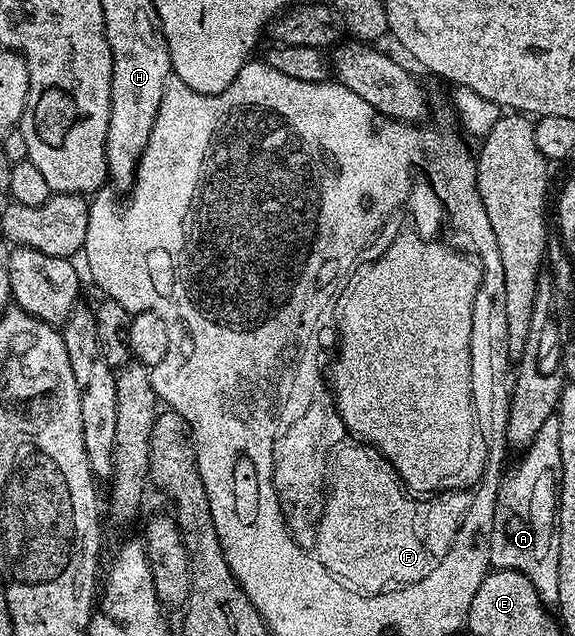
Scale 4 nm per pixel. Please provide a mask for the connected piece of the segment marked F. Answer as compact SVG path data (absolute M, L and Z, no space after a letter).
M343 440L338 444L342 450L338 450L338 454L329 454L328 457L328 477L324 482L322 519L318 521L318 539L312 547L318 562L339 582L345 582L351 590L357 590L358 593L365 595L385 594L387 590L401 590L403 586L411 586L424 580L424 576L428 576L428 572L432 572L432 568L436 568L436 564L440 564L440 560L444 560L444 556L450 551L450 546L458 535L460 524L466 519L471 495L465 489L455 489L453 492L442 492L437 496L411 496L404 489L403 482L392 468L392 464L375 446L367 446L365 442L357 440Z

